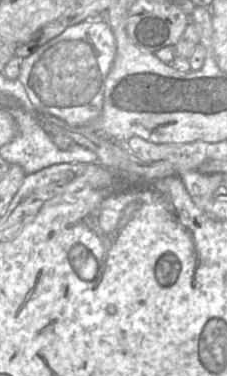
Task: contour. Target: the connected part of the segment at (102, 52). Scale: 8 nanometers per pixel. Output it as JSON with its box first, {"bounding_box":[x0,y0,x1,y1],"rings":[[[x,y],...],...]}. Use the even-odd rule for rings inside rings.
{"bounding_box":[18,19,116,126],"rings":[[[104,19],[87,20],[66,28],[30,56],[23,58],[18,81],[24,86],[34,112],[55,116],[71,126],[91,126],[103,109],[105,82],[116,55],[116,40]]]}

